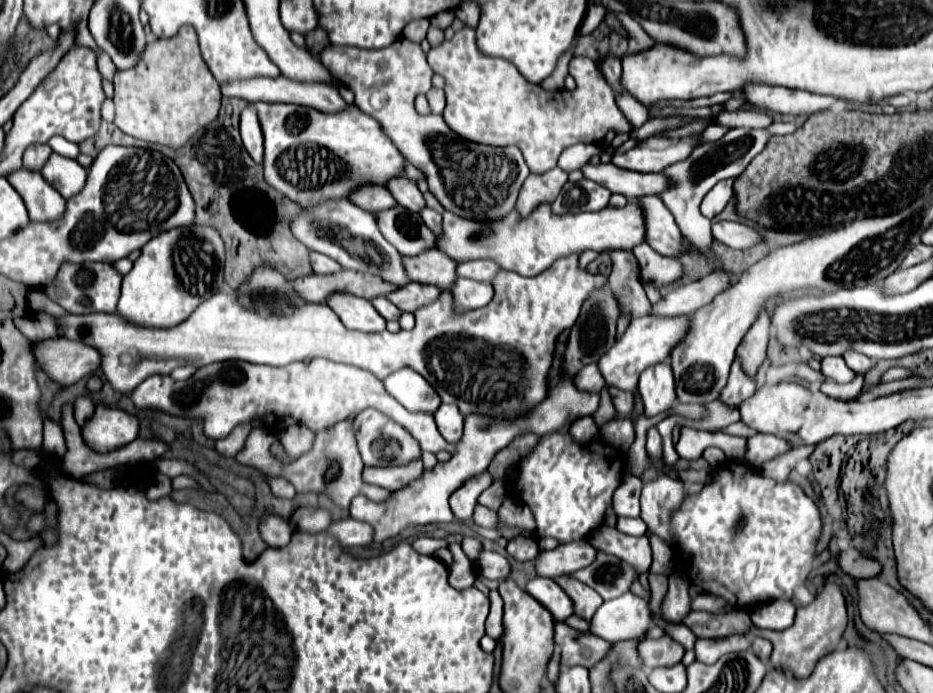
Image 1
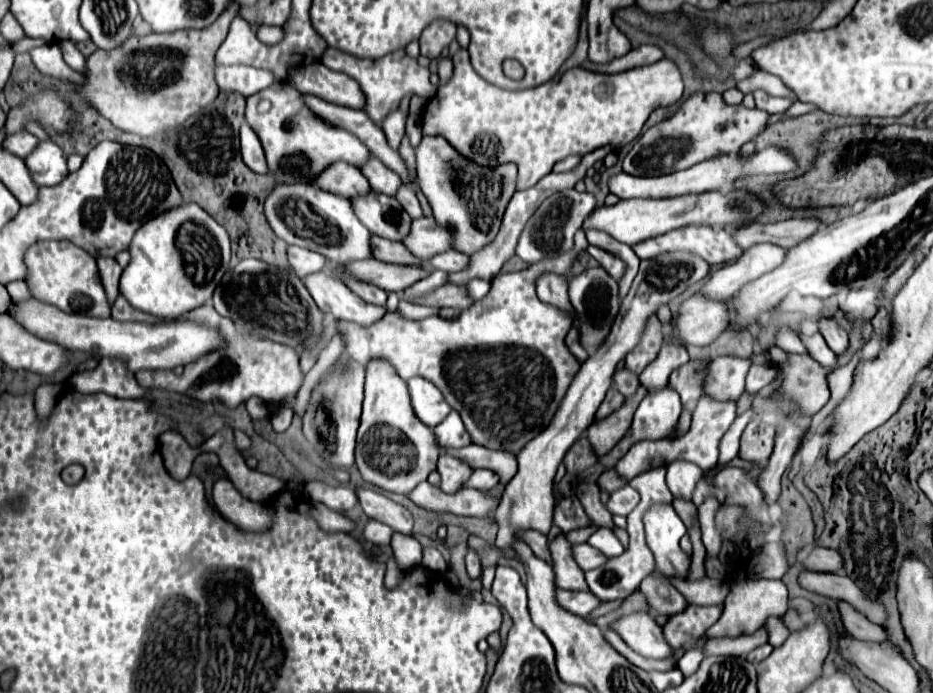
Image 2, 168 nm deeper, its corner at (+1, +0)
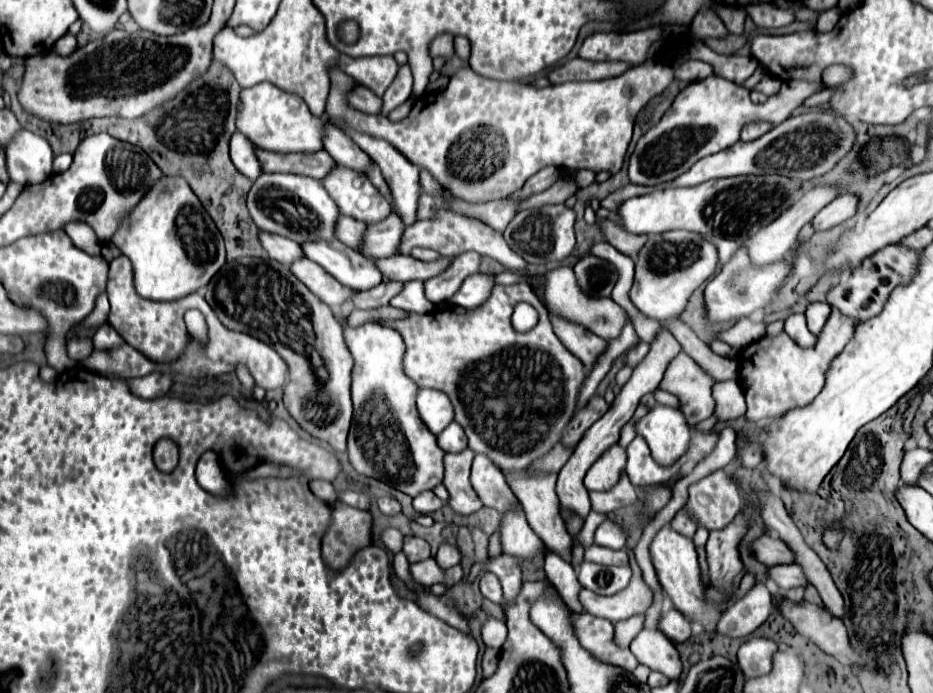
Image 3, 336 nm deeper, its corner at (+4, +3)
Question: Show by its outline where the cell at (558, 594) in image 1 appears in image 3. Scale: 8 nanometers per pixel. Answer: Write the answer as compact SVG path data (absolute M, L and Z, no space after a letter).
M626 547L625 550L633 558L630 560L631 569L634 570L632 582L620 594L612 594L612 596L600 596L600 594L594 594L594 592L582 588L578 594L578 600L582 602L584 612L598 616L598 618L606 618L610 622L618 622L618 620L626 620L634 614L644 614L650 608L652 592L642 580L633 551Z

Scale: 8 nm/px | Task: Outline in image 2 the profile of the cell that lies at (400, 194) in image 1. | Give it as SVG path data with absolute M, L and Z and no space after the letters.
M371 157L371 161L367 161L367 165L361 165L359 169L367 177L367 181L371 181L371 189L379 193L395 195L397 187L401 185L401 179L375 157Z

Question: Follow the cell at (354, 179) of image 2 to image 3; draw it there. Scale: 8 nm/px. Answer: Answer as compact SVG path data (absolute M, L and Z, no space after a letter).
M256 150L262 170L264 172L286 172L286 174L300 174L314 180L324 180L338 164L336 160L326 152L314 152L314 154L276 154L266 150Z

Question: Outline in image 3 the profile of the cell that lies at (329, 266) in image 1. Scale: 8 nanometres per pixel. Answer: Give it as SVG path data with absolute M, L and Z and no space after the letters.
M260 232L260 242L264 246L264 250L268 252L270 258L290 266L292 262L304 258L304 250L300 244L292 242L290 238L280 238L278 234L268 234L268 232Z

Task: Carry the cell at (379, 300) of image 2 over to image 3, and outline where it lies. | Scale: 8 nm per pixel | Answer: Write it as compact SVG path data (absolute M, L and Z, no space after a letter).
M340 240L308 242L304 244L304 254L352 290L370 290L382 282L376 264L360 252L344 246Z

